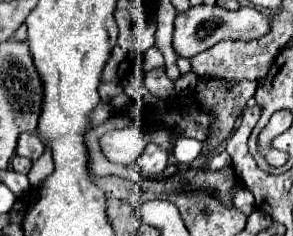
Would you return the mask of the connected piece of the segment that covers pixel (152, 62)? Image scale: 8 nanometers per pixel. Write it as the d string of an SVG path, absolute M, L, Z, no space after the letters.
M150 47L150 49L144 53L144 67L160 67L160 65L164 65L162 53L158 51L158 47Z

